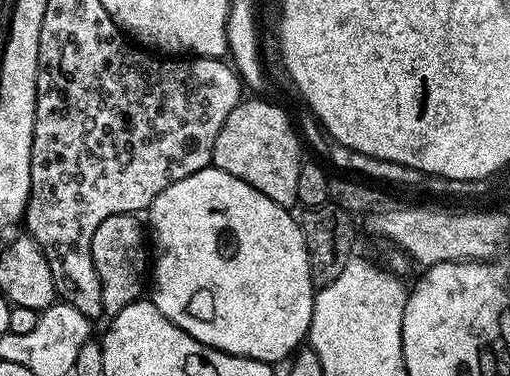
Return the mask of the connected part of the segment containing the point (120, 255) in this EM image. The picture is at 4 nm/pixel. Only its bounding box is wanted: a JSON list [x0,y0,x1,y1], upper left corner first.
[93,213,149,318]

